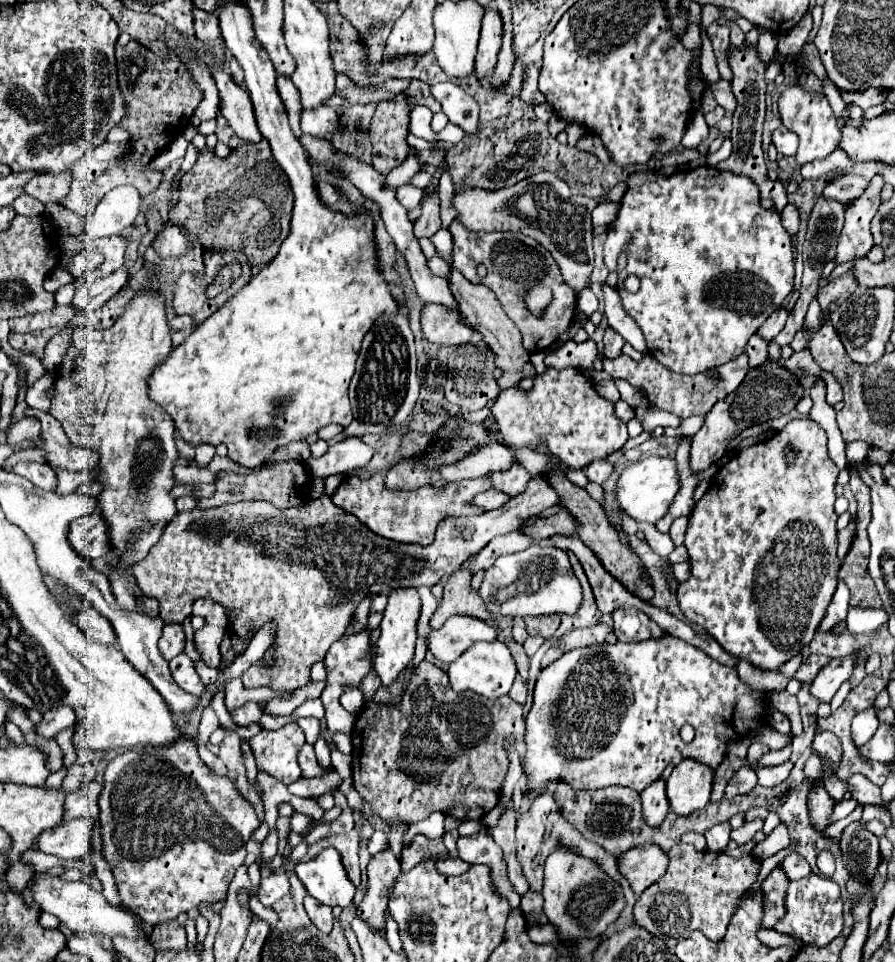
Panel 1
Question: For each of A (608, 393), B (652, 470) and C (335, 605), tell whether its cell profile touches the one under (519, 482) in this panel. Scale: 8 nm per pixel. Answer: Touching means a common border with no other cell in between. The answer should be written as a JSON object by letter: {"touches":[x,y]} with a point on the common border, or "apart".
{"A":"apart","B":"apart","C":{"touches":[524,490]}}

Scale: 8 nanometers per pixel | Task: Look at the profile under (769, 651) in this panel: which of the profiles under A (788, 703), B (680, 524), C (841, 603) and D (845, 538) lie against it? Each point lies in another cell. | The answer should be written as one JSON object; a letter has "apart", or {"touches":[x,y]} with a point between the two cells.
{"A":"apart","B":{"touches":[685,530]},"C":{"touches":[828,604]},"D":{"touches":[837,547]}}

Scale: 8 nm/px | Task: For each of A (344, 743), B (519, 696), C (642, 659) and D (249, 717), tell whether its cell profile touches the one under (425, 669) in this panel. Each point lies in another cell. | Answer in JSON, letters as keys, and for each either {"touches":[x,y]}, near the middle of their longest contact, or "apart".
{"A":{"touches":[352,744]},"B":{"touches":[514,700]},"C":{"touches":[523,729]},"D":"apart"}

